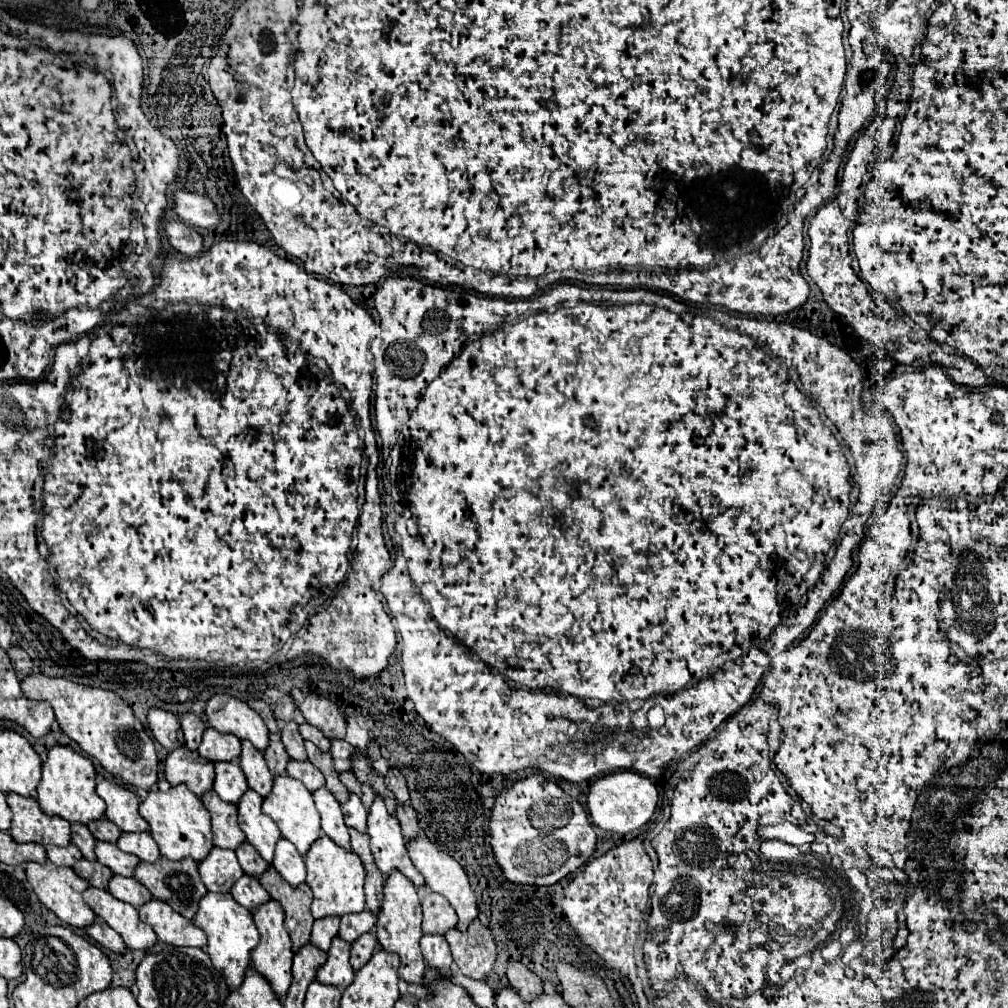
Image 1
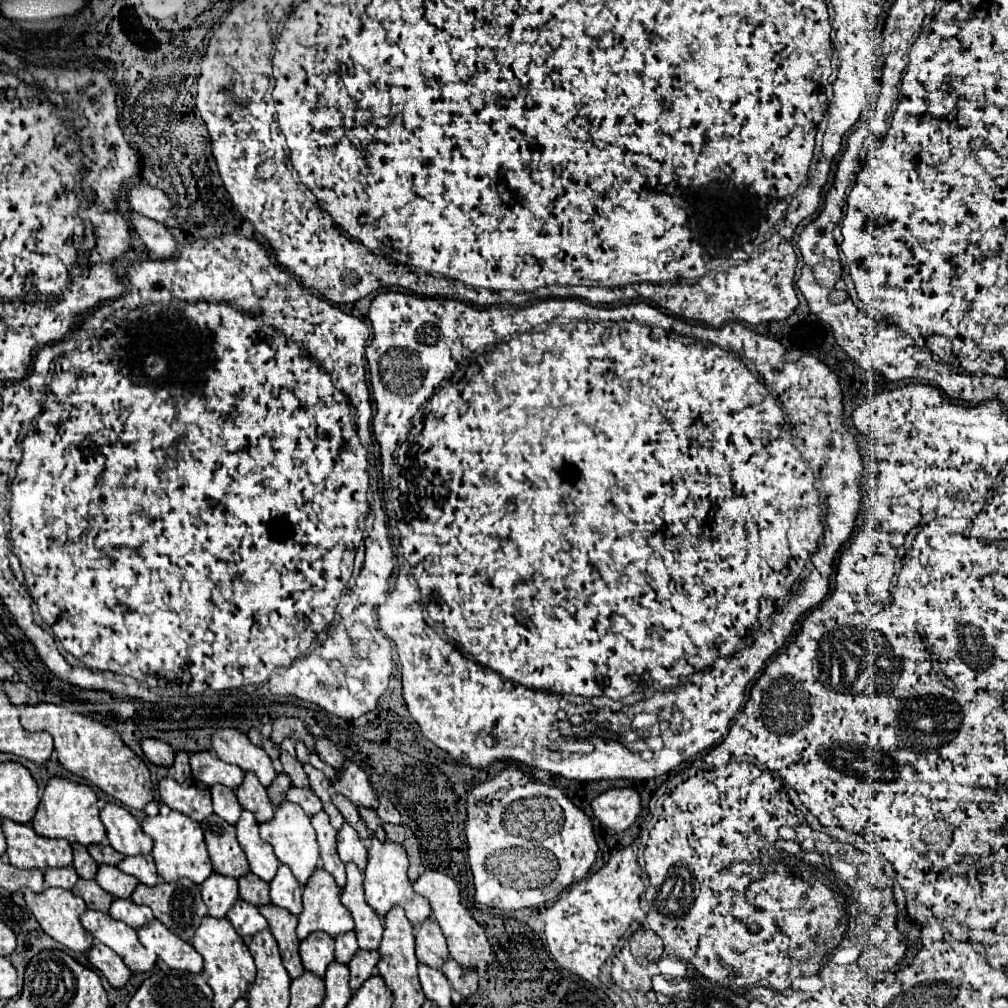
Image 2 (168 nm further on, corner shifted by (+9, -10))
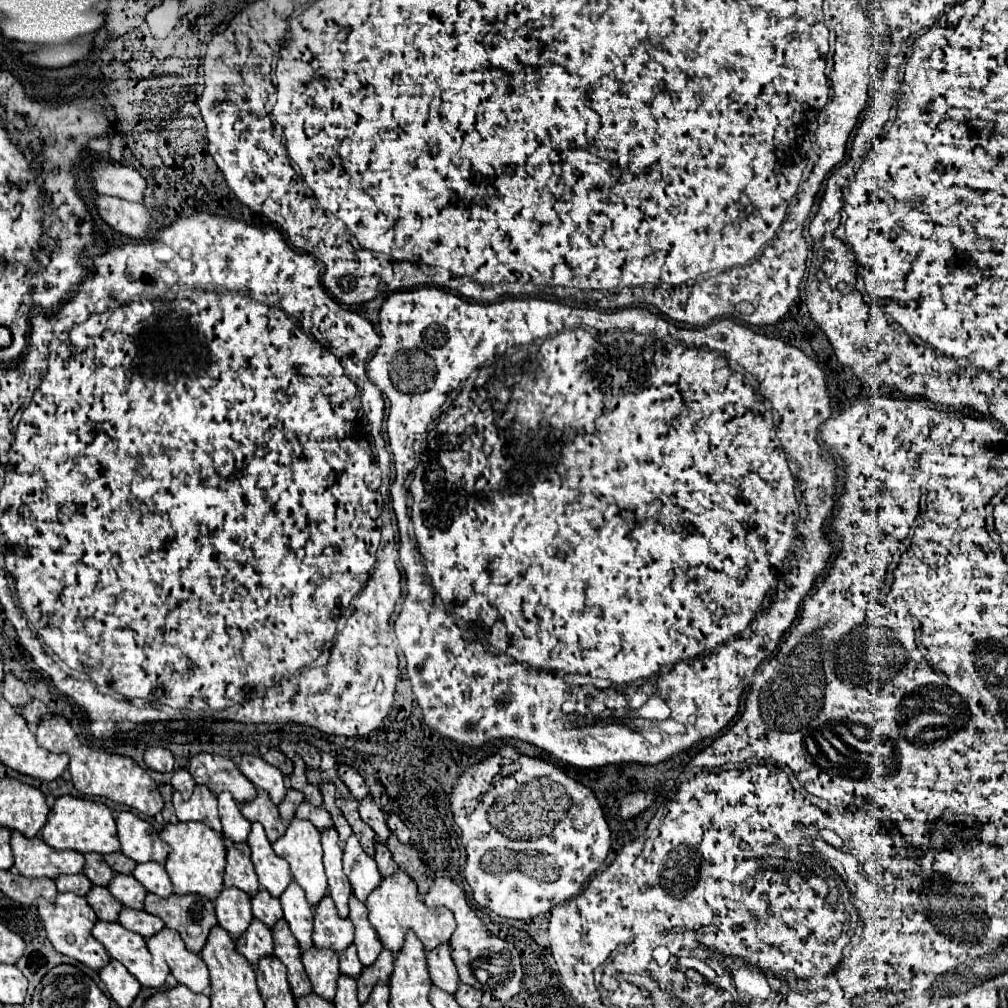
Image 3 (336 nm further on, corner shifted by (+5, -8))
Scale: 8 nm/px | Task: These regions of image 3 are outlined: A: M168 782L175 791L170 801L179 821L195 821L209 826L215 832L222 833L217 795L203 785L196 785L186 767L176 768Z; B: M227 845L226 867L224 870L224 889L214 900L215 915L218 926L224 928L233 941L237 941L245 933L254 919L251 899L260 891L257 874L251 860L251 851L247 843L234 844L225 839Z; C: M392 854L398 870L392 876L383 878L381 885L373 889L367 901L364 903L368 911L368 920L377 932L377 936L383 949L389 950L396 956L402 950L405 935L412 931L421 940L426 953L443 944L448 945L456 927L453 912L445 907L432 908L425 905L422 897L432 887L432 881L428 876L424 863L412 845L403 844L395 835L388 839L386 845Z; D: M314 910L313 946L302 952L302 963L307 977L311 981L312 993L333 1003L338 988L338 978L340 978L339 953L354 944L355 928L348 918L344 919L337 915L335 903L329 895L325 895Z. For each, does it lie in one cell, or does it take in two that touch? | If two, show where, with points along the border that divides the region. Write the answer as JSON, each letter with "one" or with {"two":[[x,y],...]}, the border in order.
{"A":{"two":[[196,785],[186,800],[175,791]]},"B":{"two":[[224,887],[239,887],[251,897]]},"C":{"two":[[398,869],[401,869],[412,880],[417,892],[422,896]]},"D":{"two":[[313,945],[330,948],[338,953]]}}

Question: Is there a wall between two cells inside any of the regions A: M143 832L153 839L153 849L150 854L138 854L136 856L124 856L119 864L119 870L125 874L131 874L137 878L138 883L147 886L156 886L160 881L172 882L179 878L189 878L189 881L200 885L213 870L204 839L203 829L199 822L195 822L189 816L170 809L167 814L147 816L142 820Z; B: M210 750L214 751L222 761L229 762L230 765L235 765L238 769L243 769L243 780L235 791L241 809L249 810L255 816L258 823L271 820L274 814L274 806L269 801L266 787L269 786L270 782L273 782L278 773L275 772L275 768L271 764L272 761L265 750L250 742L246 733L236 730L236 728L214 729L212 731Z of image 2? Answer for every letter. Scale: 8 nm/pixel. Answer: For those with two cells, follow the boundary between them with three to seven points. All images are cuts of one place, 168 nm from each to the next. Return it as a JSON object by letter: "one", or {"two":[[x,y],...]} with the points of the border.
{"A":{"two":[[149,855],[153,859],[156,873],[162,880]]},"B":{"two":[[244,771],[253,772],[256,778],[266,786]]}}

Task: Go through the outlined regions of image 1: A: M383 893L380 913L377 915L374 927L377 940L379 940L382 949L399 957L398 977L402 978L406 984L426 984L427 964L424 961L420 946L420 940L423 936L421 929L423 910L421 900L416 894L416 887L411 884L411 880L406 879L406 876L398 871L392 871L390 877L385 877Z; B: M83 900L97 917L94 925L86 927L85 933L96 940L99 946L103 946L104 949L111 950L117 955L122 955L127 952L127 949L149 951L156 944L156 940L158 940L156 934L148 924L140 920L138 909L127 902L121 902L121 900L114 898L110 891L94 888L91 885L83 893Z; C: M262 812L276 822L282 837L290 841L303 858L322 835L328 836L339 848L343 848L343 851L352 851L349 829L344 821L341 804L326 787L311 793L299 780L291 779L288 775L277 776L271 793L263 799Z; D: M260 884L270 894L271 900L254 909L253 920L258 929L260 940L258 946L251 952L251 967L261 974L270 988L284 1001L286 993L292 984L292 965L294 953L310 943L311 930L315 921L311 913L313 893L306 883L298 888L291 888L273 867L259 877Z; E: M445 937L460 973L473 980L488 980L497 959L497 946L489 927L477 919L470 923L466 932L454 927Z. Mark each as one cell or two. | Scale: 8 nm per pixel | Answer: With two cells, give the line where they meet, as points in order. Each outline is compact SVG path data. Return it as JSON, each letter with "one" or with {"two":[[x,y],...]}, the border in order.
{"A":"one","B":{"two":[[97,919],[107,923],[117,933],[127,948]]},"C":{"two":[[313,793],[313,802],[320,817],[320,826],[324,834]]},"D":{"two":[[271,900],[275,899],[281,905],[284,914],[283,923],[289,936],[293,953]]},"E":"one"}

